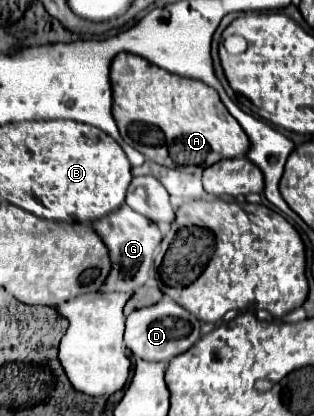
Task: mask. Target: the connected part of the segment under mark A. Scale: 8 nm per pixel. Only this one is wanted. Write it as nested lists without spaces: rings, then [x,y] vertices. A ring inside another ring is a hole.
[[[118,53],[114,57],[110,67],[110,81],[112,81],[112,97],[114,97],[112,115],[120,129],[120,135],[130,147],[140,151],[146,159],[172,169],[200,173],[206,167],[210,167],[210,163],[246,155],[250,147],[246,133],[242,131],[238,121],[228,113],[218,93],[206,83],[168,73],[152,65],[144,57],[138,57],[132,53]]]

